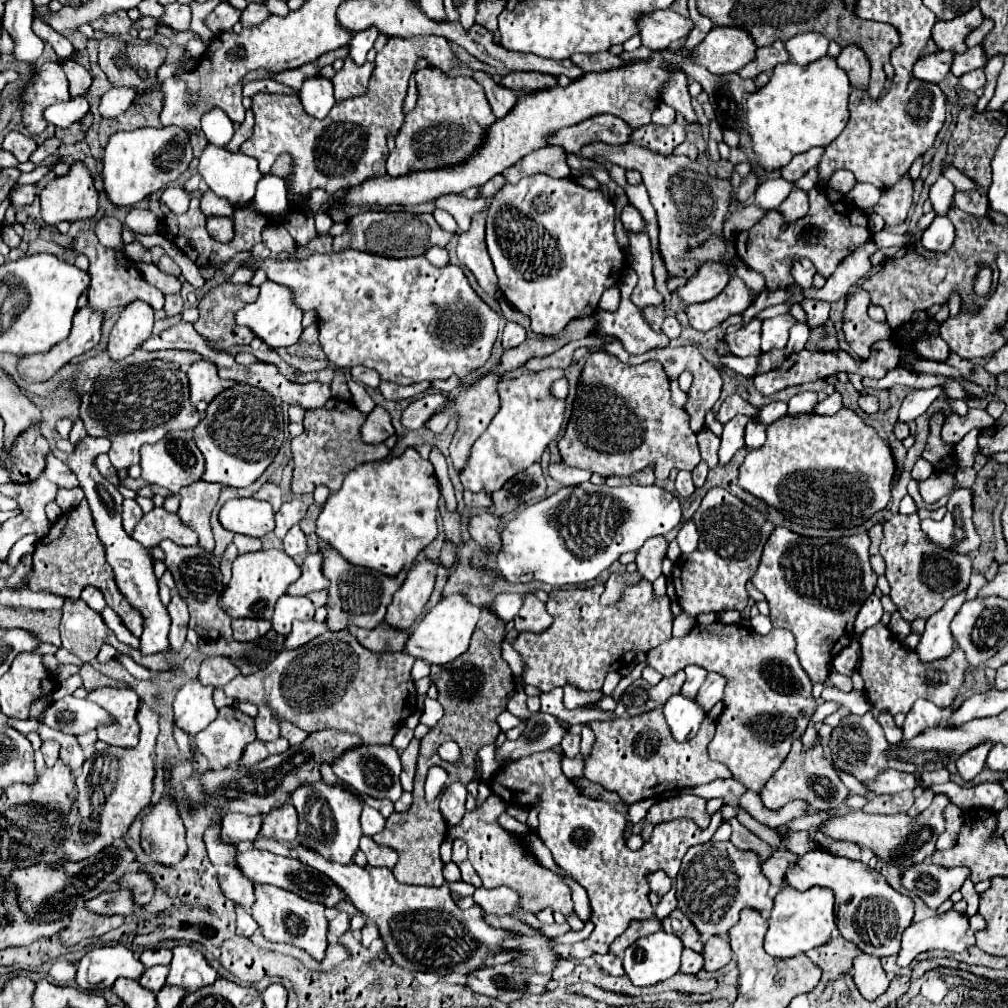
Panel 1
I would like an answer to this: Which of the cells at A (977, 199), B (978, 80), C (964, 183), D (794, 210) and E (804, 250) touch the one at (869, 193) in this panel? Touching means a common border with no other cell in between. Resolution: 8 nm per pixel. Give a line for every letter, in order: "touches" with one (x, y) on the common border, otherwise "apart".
A: apart
B: apart
C: apart
D: apart
E: touches (859, 209)

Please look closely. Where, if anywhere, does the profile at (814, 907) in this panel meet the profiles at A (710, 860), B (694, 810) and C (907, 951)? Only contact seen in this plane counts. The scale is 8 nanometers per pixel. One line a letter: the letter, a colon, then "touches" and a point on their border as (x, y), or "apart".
A: touches (771, 909)
B: apart
C: apart

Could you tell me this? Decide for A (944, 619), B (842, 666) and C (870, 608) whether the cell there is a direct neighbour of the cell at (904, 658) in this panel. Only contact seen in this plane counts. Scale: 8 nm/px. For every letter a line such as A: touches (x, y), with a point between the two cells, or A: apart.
A: touches (934, 660)
B: touches (858, 653)
C: touches (868, 628)

